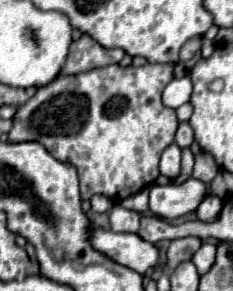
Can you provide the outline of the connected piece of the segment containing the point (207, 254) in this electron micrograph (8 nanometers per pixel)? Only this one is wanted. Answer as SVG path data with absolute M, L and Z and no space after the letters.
M205 241L201 245L201 249L193 255L193 263L195 263L199 275L205 275L211 269L211 265L215 263L215 253L217 253L217 245Z

